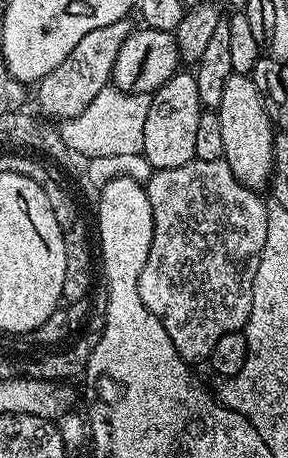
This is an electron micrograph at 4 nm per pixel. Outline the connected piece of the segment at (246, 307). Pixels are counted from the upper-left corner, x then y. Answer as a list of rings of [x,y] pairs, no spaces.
[[[194,159],[183,163],[183,167],[156,170],[143,188],[151,203],[153,234],[151,251],[147,251],[147,263],[143,263],[137,284],[139,299],[143,299],[143,307],[163,323],[163,331],[167,331],[175,351],[179,351],[184,361],[208,362],[215,343],[219,343],[223,335],[244,330],[249,321],[255,271],[259,271],[259,259],[267,243],[270,206],[267,201],[265,205],[258,190],[239,183],[223,159]]]

